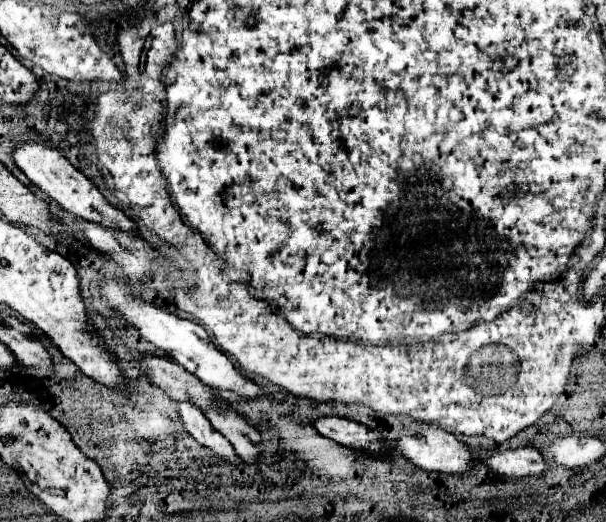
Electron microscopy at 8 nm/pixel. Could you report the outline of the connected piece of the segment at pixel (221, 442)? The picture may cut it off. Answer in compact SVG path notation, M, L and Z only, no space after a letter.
M175 401L175 409L177 409L177 413L179 413L181 421L183 421L185 431L187 431L197 443L211 447L211 449L215 451L215 455L221 457L221 459L227 459L227 461L231 461L231 463L235 463L235 465L243 465L243 461L235 455L231 443L229 443L221 433L217 433L217 431L211 427L211 423L203 417L201 409L197 409L197 407L191 405L191 403L183 403L183 401Z

